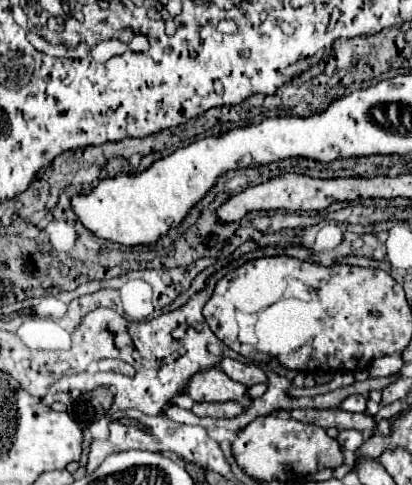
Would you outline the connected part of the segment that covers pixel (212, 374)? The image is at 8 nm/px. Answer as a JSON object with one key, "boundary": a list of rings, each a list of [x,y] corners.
{"boundary":[[[209,368],[193,374],[183,390],[183,394],[195,402],[227,402],[243,396],[245,392],[247,386],[227,378],[219,368]]]}

